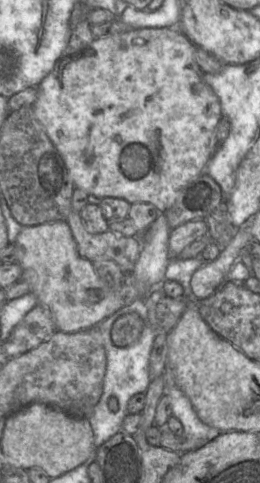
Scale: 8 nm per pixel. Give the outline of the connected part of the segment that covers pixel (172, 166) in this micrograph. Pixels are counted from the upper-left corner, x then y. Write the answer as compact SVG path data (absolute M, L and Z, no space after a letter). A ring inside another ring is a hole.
M146 27L130 29L104 38L95 38L89 45L75 52L67 52L66 49L52 71L37 86L38 96L32 106L36 118L63 158L75 187L100 199L115 197L125 199L130 204L151 203L163 213L175 203L180 192L205 171L212 158L214 136L223 114L218 96L203 80L203 72L195 58L196 47L178 28Z

